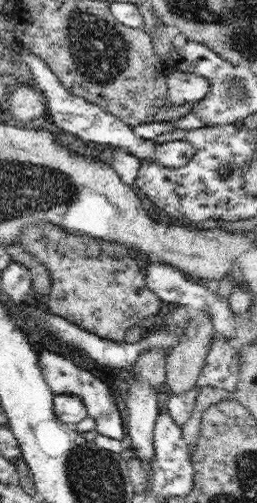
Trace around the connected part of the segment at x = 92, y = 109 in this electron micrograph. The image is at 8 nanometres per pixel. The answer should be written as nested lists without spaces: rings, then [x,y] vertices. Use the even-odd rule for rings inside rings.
[[[22,49],[21,58],[30,67],[33,81],[44,94],[46,107],[48,108],[47,116],[62,130],[77,135],[84,142],[93,141],[95,143],[106,143],[112,147],[117,146],[137,156],[140,160],[155,160],[155,162],[159,162],[165,167],[176,168],[182,166],[194,156],[195,148],[189,141],[175,139],[172,142],[154,143],[153,139],[145,140],[139,137],[130,125],[121,121],[116,115],[103,110],[99,105],[86,101],[83,97],[69,93],[49,69],[49,66],[36,55],[29,53],[26,49]]]

